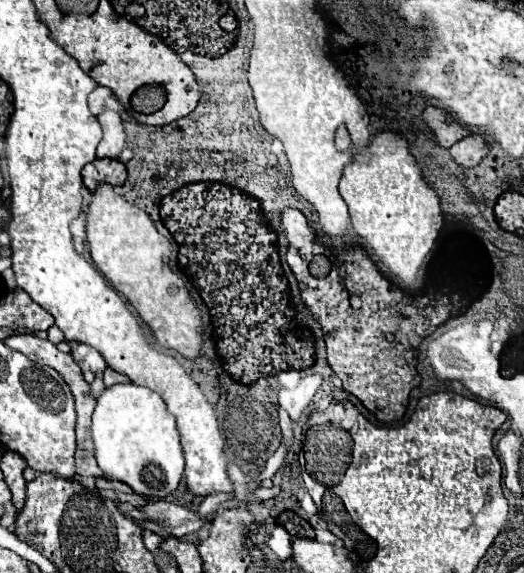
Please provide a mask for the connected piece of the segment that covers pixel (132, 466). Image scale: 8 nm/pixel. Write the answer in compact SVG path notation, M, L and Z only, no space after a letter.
M134 382L114 384L98 396L92 416L92 436L98 466L128 484L136 494L148 500L160 500L178 488L184 472L184 452L174 416L168 412L162 396Z

